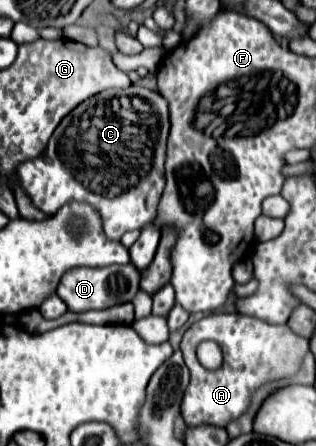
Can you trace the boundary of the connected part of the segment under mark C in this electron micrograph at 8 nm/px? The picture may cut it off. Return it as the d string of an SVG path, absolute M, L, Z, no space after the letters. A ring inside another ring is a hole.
M135 86L129 100L143 96L147 102L139 98L143 110L131 104L129 114L119 102L121 96L127 96L125 92L127 90L107 90L81 102L61 120L49 140L47 152L17 168L23 190L43 214L53 216L69 200L85 200L99 210L105 234L111 240L119 240L125 232L141 230L151 224L165 188L163 160L169 136L167 102L157 96L157 92ZM91 186L97 190L89 192Z

